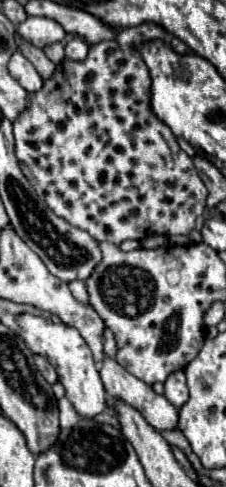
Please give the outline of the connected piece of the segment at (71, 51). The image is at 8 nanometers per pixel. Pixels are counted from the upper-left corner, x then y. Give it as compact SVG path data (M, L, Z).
M74 37L70 39L70 43L66 45L66 59L68 61L84 61L88 55L88 45L82 43L82 39Z

